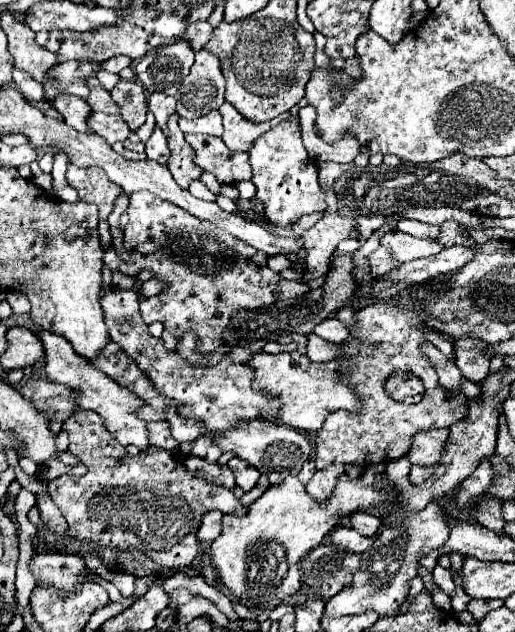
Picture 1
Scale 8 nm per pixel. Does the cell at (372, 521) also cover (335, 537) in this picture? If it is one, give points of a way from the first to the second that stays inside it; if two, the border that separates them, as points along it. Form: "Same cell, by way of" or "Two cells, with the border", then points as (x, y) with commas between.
Two cells, with the border (344, 523), (347, 526), (357, 529), (360, 533), (362, 533), (362, 535), (365, 535), (366, 537), (374, 536), (378, 532)

